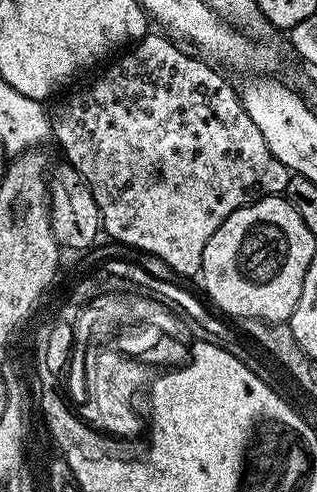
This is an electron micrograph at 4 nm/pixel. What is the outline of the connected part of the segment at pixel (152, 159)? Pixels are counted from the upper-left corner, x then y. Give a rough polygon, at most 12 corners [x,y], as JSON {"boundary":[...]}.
{"boundary":[[161,32],[52,109],[119,246],[183,278],[285,194],[239,90]]}

